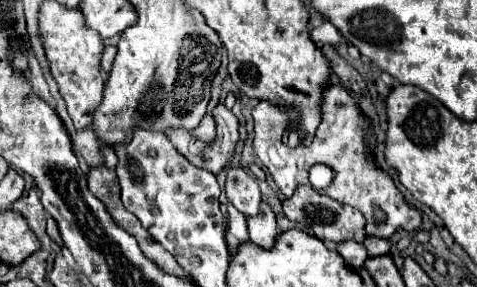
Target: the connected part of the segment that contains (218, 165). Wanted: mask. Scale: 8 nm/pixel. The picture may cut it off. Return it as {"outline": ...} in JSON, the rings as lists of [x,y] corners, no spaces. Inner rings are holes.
{"outline":[[[223,103],[213,109],[213,119],[217,125],[217,137],[205,145],[201,159],[203,169],[219,175],[235,155],[235,147],[239,141],[239,119]]]}

